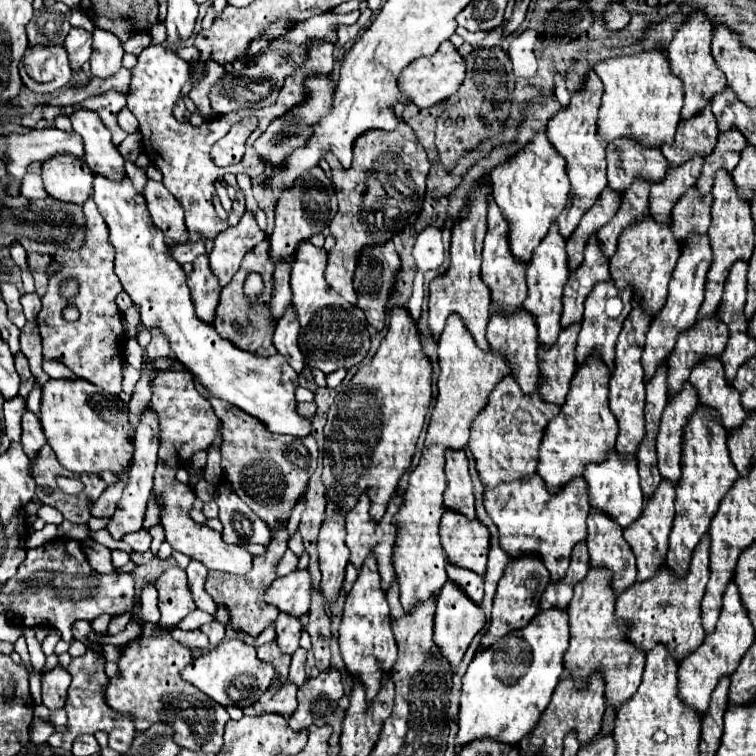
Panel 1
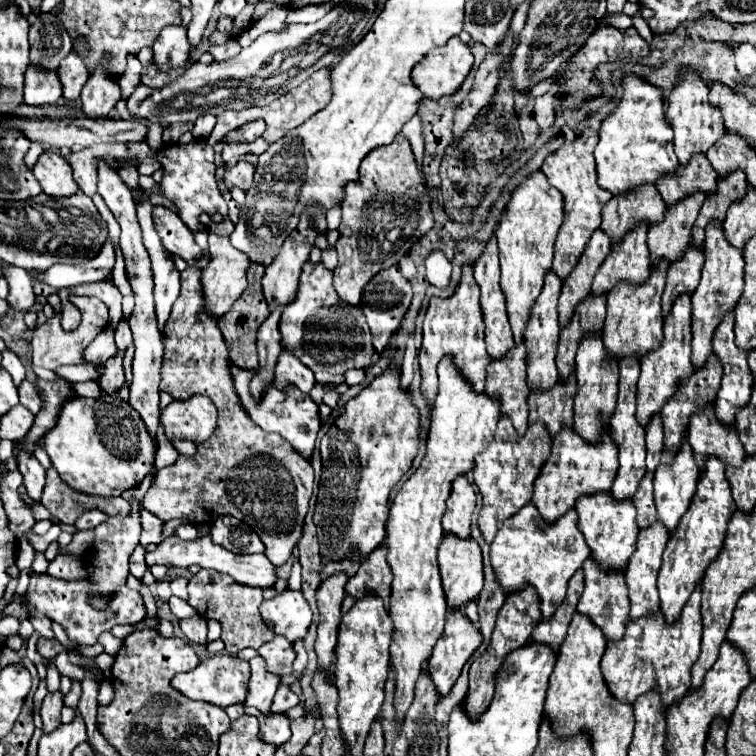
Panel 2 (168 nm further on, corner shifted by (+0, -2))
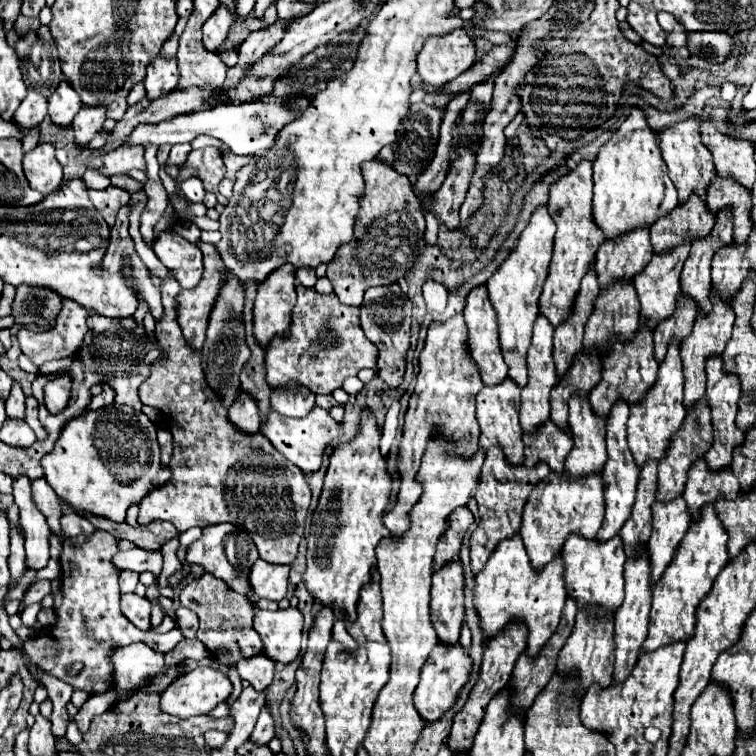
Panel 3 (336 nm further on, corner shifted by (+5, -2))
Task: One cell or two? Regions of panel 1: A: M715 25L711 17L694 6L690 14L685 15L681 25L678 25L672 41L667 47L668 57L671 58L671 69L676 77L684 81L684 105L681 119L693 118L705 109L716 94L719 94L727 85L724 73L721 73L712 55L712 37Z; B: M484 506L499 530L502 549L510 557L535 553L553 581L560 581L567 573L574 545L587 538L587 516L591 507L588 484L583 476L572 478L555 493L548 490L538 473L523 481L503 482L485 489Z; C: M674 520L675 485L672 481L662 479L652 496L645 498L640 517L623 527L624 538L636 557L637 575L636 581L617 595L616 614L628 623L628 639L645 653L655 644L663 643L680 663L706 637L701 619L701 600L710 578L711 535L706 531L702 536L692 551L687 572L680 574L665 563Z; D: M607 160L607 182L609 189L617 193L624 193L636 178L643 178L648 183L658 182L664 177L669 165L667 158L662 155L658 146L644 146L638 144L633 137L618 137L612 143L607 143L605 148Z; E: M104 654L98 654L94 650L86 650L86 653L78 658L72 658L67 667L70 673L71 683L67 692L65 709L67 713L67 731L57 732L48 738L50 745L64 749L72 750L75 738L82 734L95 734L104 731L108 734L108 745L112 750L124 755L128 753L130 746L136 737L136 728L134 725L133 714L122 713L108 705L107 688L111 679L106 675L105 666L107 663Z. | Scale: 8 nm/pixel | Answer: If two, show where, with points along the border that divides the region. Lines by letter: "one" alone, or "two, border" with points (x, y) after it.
A: one
B: one
C: two, border (664, 563), (646, 580), (636, 581)
D: one
E: one

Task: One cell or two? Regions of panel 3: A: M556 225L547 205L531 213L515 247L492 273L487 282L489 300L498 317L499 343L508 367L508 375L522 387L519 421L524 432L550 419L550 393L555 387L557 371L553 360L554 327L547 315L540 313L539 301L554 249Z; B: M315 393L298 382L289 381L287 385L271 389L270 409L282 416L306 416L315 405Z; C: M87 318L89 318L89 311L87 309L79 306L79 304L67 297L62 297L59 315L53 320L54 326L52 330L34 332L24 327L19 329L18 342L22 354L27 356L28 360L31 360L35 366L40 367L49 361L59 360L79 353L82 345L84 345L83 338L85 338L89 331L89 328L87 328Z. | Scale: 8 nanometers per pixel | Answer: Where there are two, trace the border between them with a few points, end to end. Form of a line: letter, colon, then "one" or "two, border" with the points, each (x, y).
A: two, border (539, 312), (533, 322), (531, 338), (525, 354), (527, 379), (521, 386)
B: one
C: one

